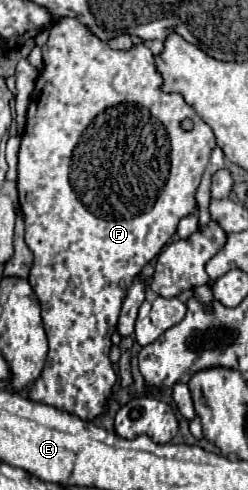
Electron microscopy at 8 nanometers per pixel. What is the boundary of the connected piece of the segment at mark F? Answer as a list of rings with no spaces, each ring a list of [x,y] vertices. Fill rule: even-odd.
[[[66,19],[50,29],[48,43],[42,47],[42,57],[44,57],[44,69],[42,69],[42,73],[36,81],[36,87],[32,91],[32,97],[30,97],[26,127],[24,127],[22,145],[18,151],[20,207],[24,213],[24,221],[26,221],[26,245],[34,253],[34,267],[30,271],[28,281],[32,285],[34,293],[38,295],[38,301],[42,307],[42,321],[44,321],[44,329],[48,335],[48,347],[50,347],[44,371],[28,387],[28,397],[32,401],[46,403],[46,405],[52,405],[56,409],[76,413],[84,421],[92,421],[108,411],[108,397],[110,397],[110,391],[116,383],[116,373],[112,369],[108,353],[112,347],[110,337],[116,329],[122,301],[126,299],[126,293],[128,293],[132,281],[138,277],[138,273],[144,269],[144,265],[148,265],[170,243],[172,235],[176,235],[180,219],[190,217],[196,211],[196,207],[198,207],[196,189],[200,185],[200,179],[202,179],[202,173],[204,173],[206,163],[210,159],[210,153],[216,147],[216,139],[214,139],[212,129],[196,115],[196,111],[184,101],[182,95],[178,95],[178,93],[166,95],[160,91],[162,77],[154,67],[152,51],[144,45],[134,45],[130,51],[114,51],[108,47],[106,41],[98,41],[98,37],[94,37],[80,21]],[[186,117],[194,121],[192,131],[182,131],[182,127],[180,127],[180,121]]]

